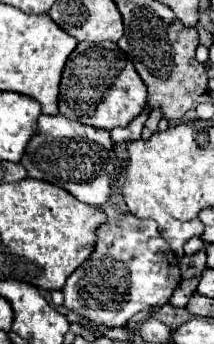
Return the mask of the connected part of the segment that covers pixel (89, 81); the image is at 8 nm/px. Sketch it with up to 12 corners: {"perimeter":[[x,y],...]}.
{"perimeter":[[80,42],[58,114],[126,126],[146,86],[118,44]]}

